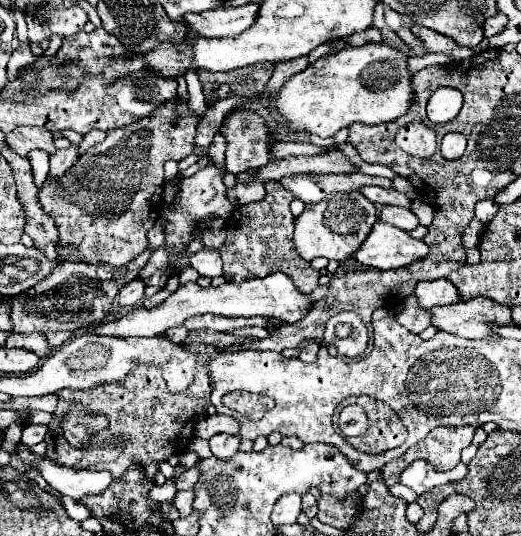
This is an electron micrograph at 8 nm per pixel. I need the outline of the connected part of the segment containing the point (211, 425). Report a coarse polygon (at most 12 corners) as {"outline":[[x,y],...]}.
{"outline":[[208,415],[198,421],[196,437],[216,433],[236,435],[238,423],[228,415]]}

